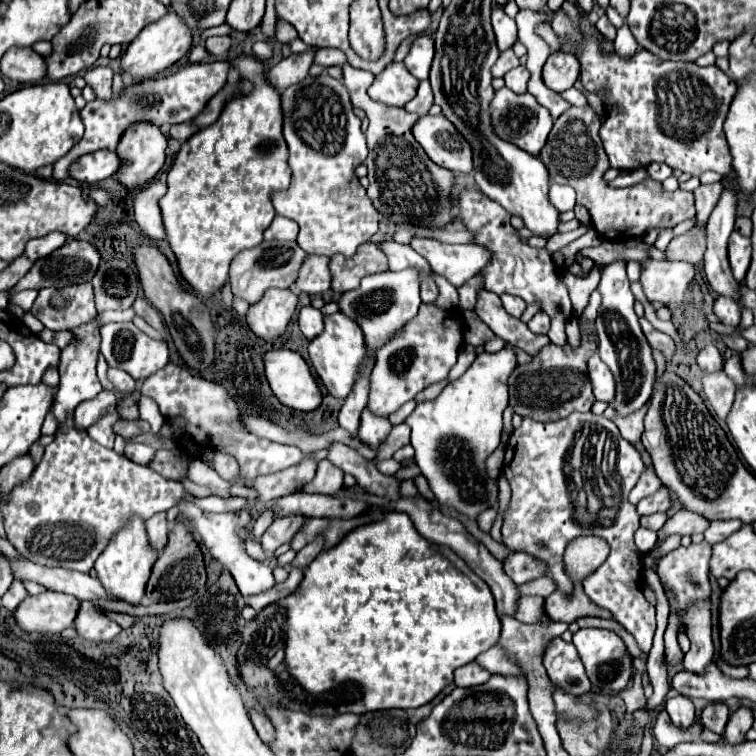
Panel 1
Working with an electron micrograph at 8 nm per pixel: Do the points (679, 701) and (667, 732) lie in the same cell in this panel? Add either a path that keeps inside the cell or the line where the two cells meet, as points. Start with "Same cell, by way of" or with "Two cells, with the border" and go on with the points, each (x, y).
Two cells, with the border (665, 708), (668, 711), (672, 724), (674, 724), (676, 728), (682, 730), (689, 730), (692, 727), (692, 724), (694, 724), (694, 722), (698, 718)

